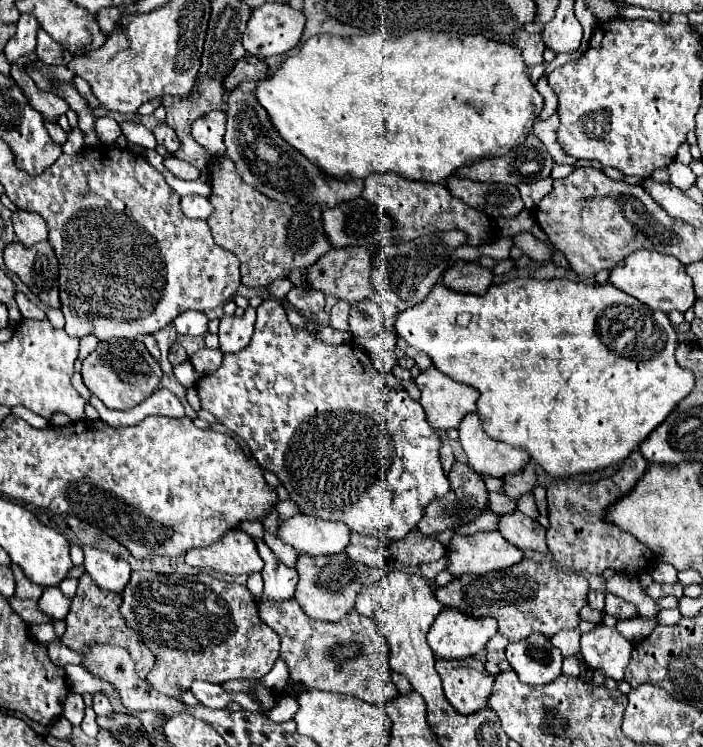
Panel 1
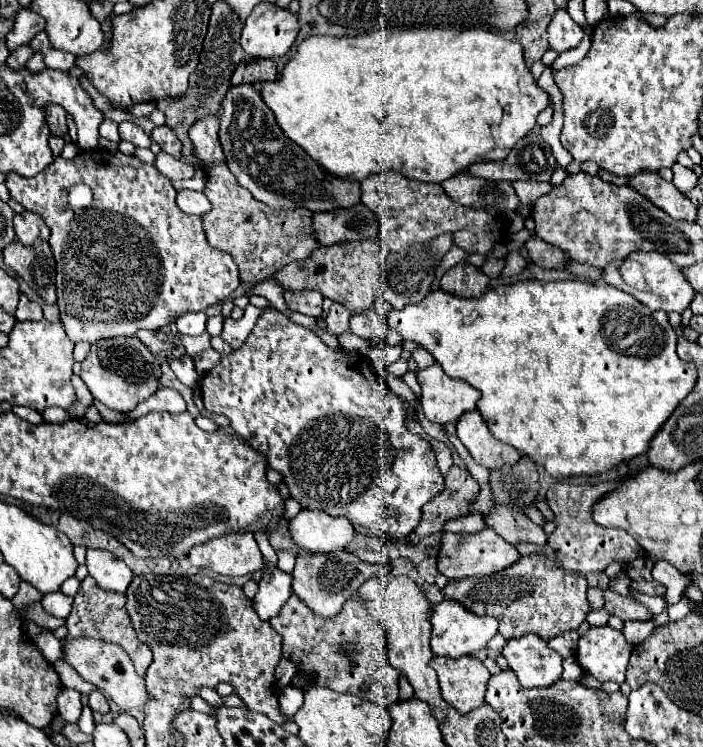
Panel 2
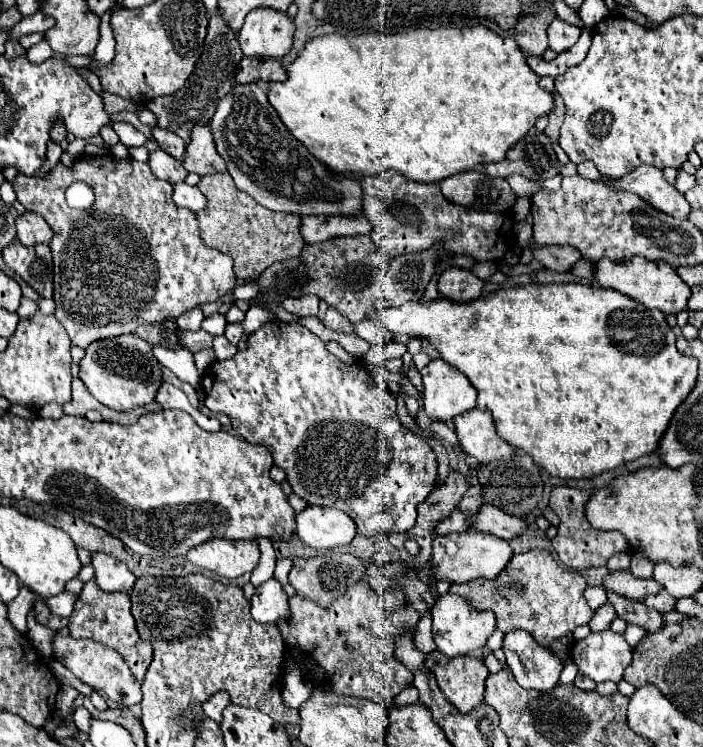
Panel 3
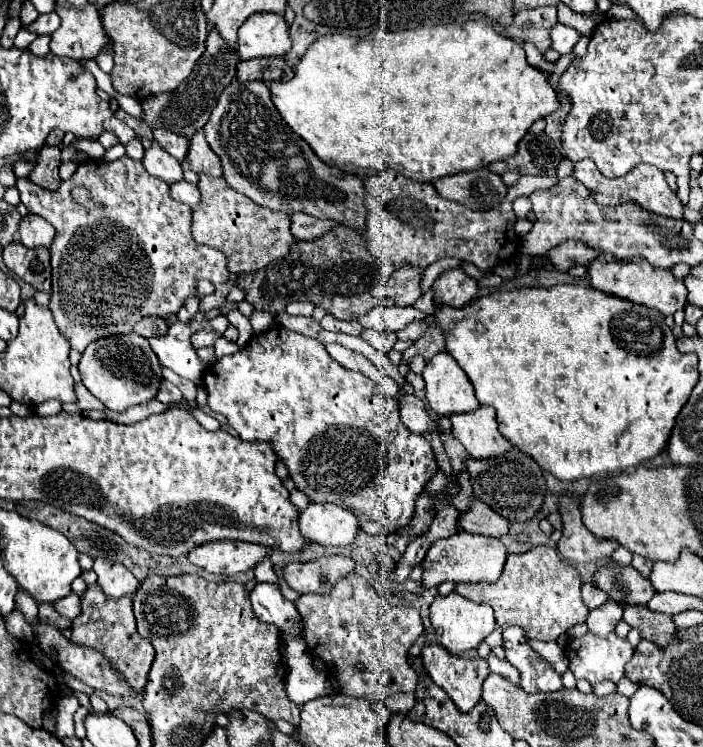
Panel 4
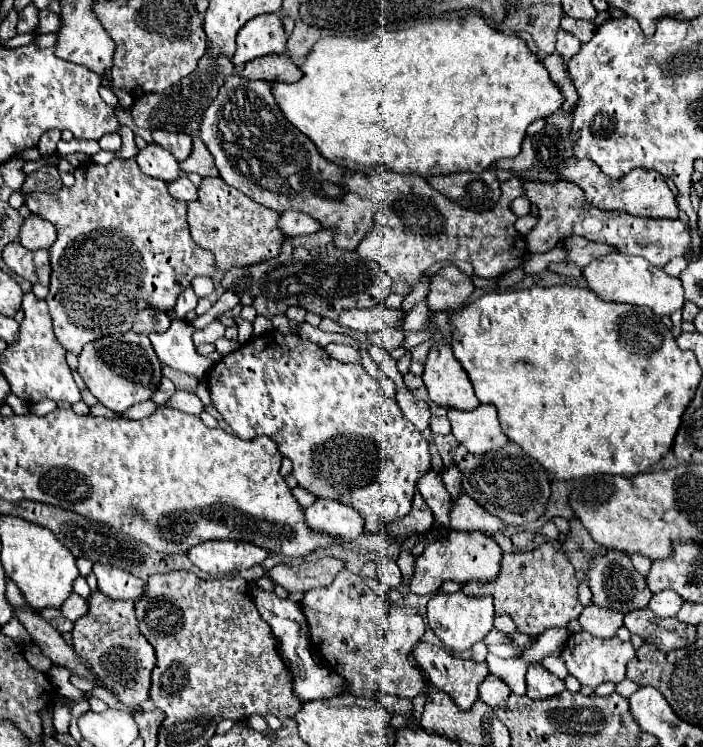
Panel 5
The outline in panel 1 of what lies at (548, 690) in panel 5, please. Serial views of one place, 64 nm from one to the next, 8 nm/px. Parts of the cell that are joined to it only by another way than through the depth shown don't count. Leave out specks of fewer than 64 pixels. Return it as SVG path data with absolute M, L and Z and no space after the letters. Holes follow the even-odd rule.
M532 632L532 636L510 642L506 648L506 660L516 670L524 684L548 684L560 676L562 654L542 632Z

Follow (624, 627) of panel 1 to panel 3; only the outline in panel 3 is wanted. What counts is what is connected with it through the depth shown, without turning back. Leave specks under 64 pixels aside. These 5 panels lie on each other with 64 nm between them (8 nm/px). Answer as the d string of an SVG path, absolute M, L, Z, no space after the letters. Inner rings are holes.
M628 624L628 626L626 626L624 638L626 638L626 642L628 642L632 648L634 648L644 636L646 636L646 630L644 630L644 628L638 628L638 626L634 626L634 624Z

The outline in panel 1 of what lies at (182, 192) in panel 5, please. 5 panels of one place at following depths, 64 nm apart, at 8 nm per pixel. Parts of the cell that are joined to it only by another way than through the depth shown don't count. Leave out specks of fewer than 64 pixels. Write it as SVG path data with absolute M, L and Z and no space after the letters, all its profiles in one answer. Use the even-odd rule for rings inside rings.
M184 196L180 200L180 206L182 206L182 212L194 220L208 220L214 212L210 200L204 196Z

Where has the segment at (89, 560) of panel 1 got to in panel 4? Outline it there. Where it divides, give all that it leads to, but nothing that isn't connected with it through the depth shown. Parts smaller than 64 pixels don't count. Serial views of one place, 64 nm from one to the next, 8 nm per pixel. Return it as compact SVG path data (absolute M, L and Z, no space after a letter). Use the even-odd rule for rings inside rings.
M96 558L94 560L94 572L98 574L98 584L104 590L106 596L110 598L122 598L122 596L132 596L138 588L138 580L134 578L124 564L116 564L112 560Z

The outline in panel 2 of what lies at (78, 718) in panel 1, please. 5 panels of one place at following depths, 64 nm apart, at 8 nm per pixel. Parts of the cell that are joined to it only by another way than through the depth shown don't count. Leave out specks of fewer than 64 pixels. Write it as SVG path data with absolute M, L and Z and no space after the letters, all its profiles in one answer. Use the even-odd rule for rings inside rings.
M64 688L58 696L58 714L66 720L76 724L82 716L82 702L80 702L80 692Z

